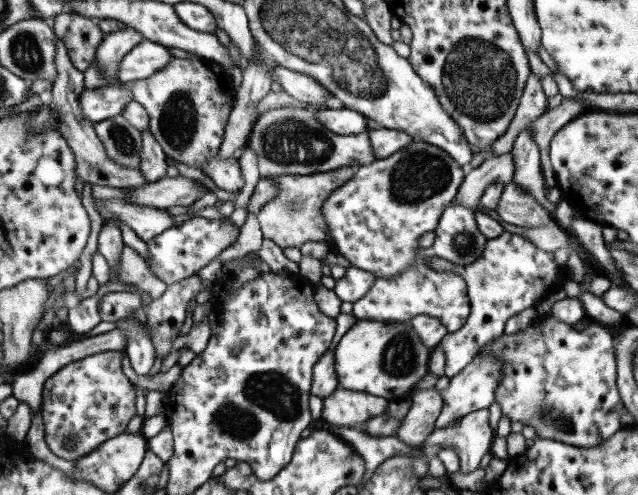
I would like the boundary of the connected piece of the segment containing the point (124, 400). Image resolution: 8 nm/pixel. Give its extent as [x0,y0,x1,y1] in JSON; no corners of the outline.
[40,351,136,458]

